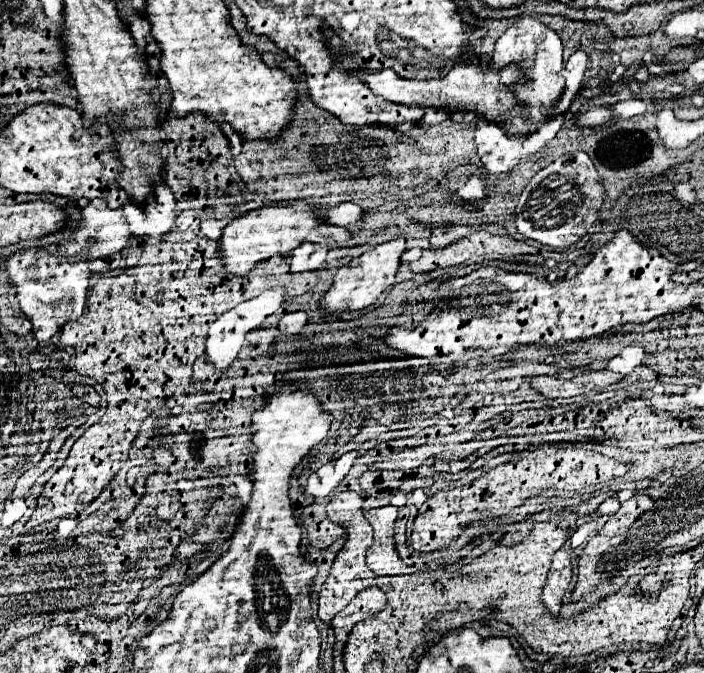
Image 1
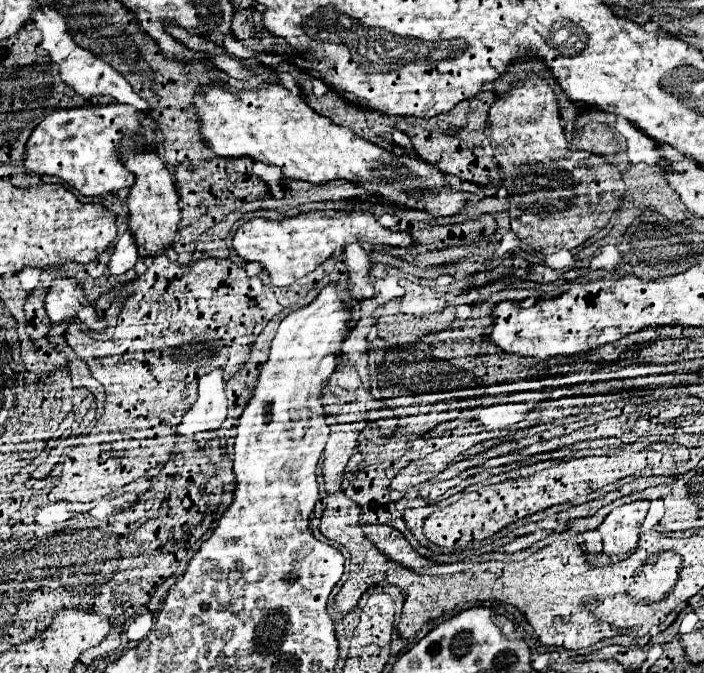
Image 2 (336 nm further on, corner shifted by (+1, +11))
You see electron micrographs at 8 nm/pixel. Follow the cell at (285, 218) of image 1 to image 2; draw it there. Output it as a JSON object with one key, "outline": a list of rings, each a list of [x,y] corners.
{"outline":[[[309,211],[295,217],[271,221],[255,217],[243,223],[233,235],[233,249],[243,261],[263,265],[275,285],[291,285],[295,279],[311,273],[333,253],[341,253],[347,243],[367,241],[371,245],[409,245],[413,237],[405,231],[391,231],[377,223],[369,211]]]}

